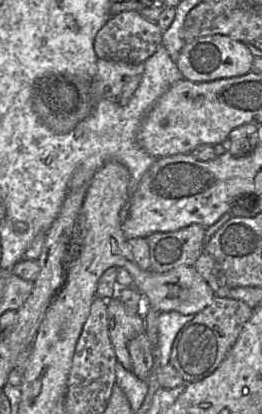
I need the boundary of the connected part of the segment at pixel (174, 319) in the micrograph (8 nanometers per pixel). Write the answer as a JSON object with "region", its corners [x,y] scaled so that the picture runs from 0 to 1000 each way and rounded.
{"region":[[[672,751],[618,754],[603,771],[599,882],[649,879],[653,841],[687,795],[737,771],[740,761],[695,761]]]}

